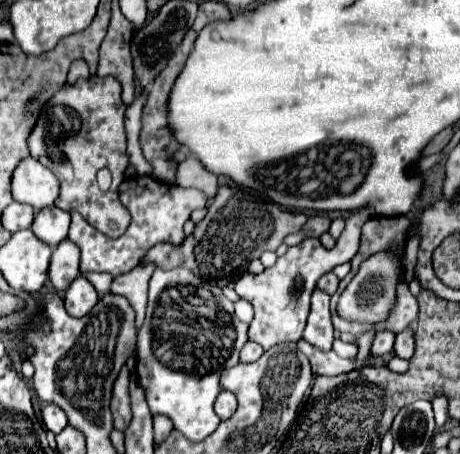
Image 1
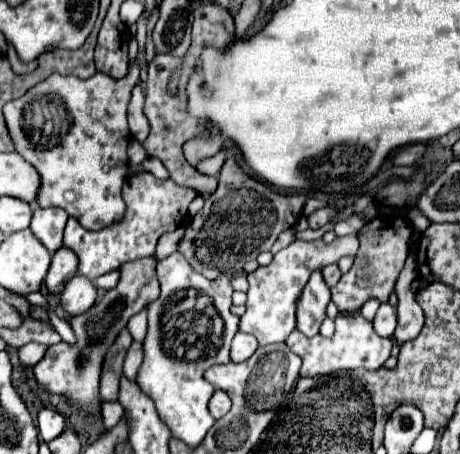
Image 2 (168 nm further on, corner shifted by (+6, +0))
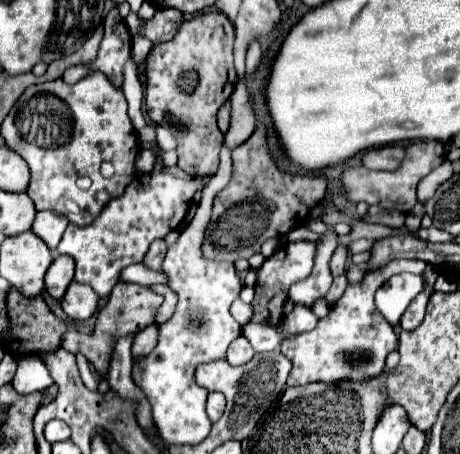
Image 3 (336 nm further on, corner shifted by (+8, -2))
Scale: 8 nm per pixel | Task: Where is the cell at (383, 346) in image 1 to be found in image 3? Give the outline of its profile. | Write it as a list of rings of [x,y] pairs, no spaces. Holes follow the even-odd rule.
[[[416,274],[392,276],[390,280],[384,282],[384,286],[378,288],[376,308],[392,326],[396,326],[400,322],[400,316],[408,308],[408,304],[422,288],[424,288],[422,276],[416,276]]]

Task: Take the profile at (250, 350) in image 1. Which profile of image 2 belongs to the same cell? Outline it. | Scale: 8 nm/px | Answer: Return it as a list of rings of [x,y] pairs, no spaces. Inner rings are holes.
[[[238,332],[234,336],[234,340],[232,340],[232,352],[230,352],[232,354],[232,362],[248,360],[256,352],[256,348],[258,348],[258,342],[254,340],[254,336]]]

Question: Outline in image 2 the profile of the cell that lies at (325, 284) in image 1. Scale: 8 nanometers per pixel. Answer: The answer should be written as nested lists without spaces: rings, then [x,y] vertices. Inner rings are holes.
[[[330,264],[330,266],[326,266],[326,268],[322,268],[322,276],[324,276],[324,280],[326,280],[326,284],[332,288],[338,280],[340,280],[340,270],[338,270],[338,266],[336,264]]]

